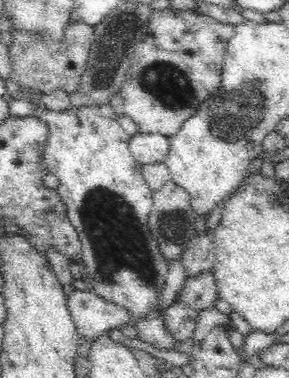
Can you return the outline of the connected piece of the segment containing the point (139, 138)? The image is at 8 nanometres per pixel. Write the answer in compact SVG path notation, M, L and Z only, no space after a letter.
M137 133L130 138L129 148L135 160L146 164L160 163L165 160L171 139L159 133Z

